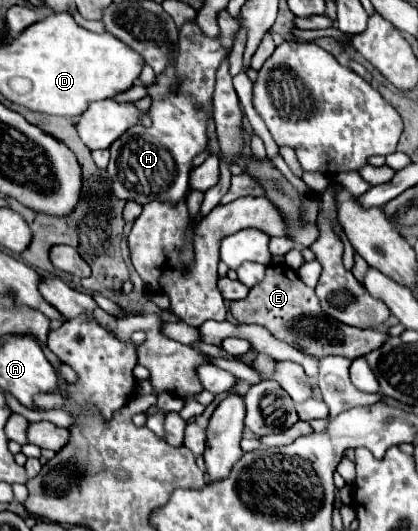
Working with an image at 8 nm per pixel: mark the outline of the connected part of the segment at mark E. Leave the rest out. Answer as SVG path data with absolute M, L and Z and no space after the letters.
M271 265L265 271L265 279L257 283L251 293L241 301L231 301L231 315L239 323L255 323L265 327L275 339L299 349L309 357L329 357L341 355L349 359L365 357L367 353L379 349L387 339L385 329L357 329L337 319L331 319L319 305L319 299L311 287L301 283L297 273L287 265Z

